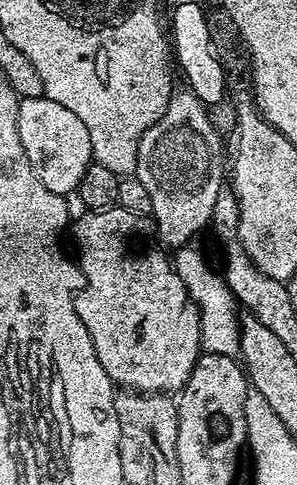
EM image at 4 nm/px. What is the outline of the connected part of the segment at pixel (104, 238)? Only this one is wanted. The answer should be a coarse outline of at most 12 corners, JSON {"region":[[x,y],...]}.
{"region":[[72,225],[73,308],[110,380],[184,389],[201,314],[154,229]]}

